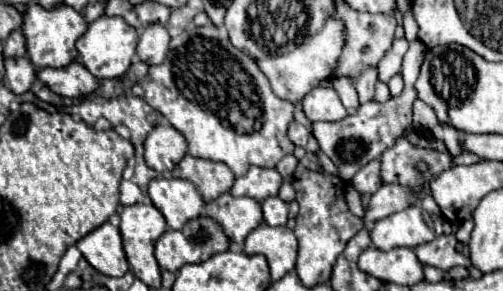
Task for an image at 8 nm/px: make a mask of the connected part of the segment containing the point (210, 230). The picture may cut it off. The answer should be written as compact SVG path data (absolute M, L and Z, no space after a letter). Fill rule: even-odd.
M201 215L193 221L189 221L183 229L179 231L173 231L173 229L167 229L155 243L155 259L159 263L161 269L167 269L167 271L179 271L185 263L201 263L201 261L207 261L211 255L215 253L221 253L221 251L227 251L229 249L229 239L225 237L225 233L219 229L219 225Z

